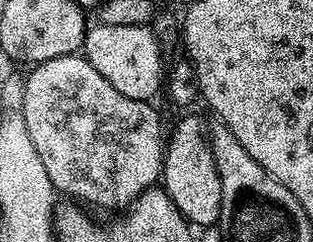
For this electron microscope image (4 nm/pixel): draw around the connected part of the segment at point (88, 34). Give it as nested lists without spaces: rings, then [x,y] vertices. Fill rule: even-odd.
[[[101,22],[94,23],[84,33],[84,47],[82,55],[85,60],[118,90],[118,94],[126,94],[126,98],[135,100],[153,99],[156,91],[161,91],[162,77],[166,68],[160,65],[162,51],[159,42],[152,33],[151,27],[142,25],[106,25]]]

